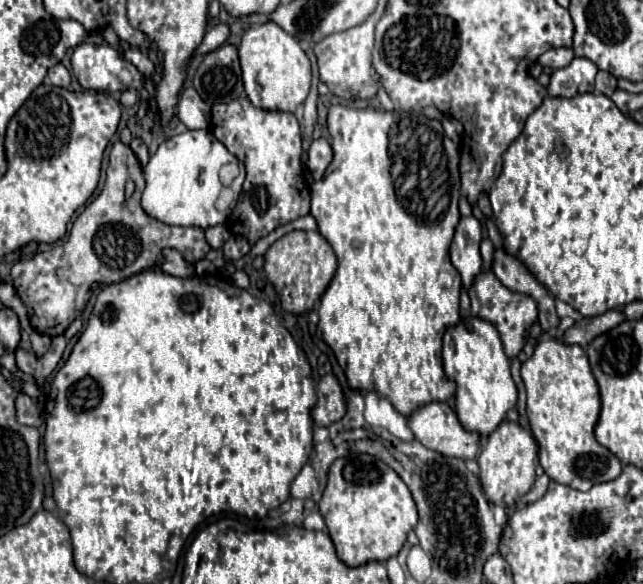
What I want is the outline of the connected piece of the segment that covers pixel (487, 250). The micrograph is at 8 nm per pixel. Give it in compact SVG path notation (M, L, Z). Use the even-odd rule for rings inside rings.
M485 239L481 243L481 257L483 257L483 269L491 271L491 261L493 261L493 243L489 239Z

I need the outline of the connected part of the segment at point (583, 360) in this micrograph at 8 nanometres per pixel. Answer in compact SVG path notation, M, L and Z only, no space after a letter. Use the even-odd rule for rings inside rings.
M543 333L533 357L521 365L521 377L527 389L529 425L539 443L539 463L545 473L563 485L571 485L577 475L591 485L617 479L623 471L621 461L595 439L601 397L587 353L577 345L563 345Z

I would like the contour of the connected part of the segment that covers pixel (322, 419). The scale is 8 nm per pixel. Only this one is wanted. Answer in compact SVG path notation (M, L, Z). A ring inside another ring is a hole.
M333 373L321 377L321 381L317 385L317 399L319 399L317 405L311 411L313 421L317 425L329 427L331 423L339 421L347 413L343 389L341 389L341 385Z

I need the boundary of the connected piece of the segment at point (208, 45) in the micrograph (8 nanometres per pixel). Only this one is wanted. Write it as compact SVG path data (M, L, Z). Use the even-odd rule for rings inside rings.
M219 23L219 25L215 25L215 27L209 27L201 45L199 45L195 50L193 58L197 55L207 55L209 51L213 51L213 49L221 47L221 45L225 43L227 35L229 35L229 27L227 27L227 25L223 25L223 23Z

